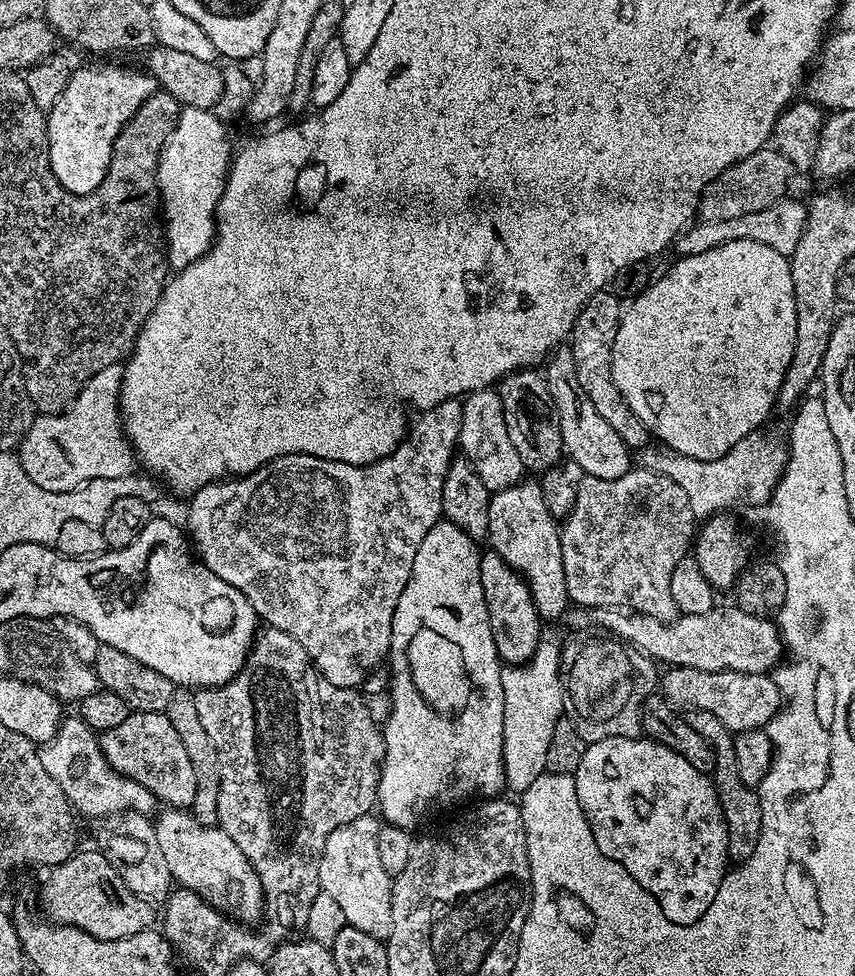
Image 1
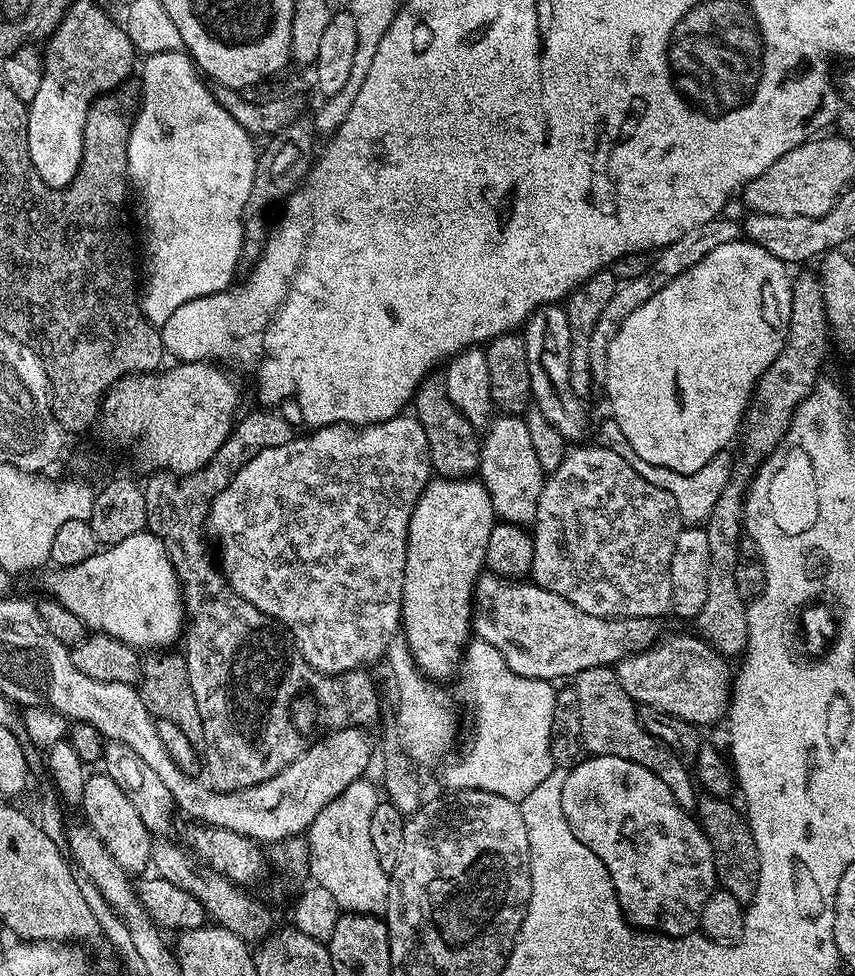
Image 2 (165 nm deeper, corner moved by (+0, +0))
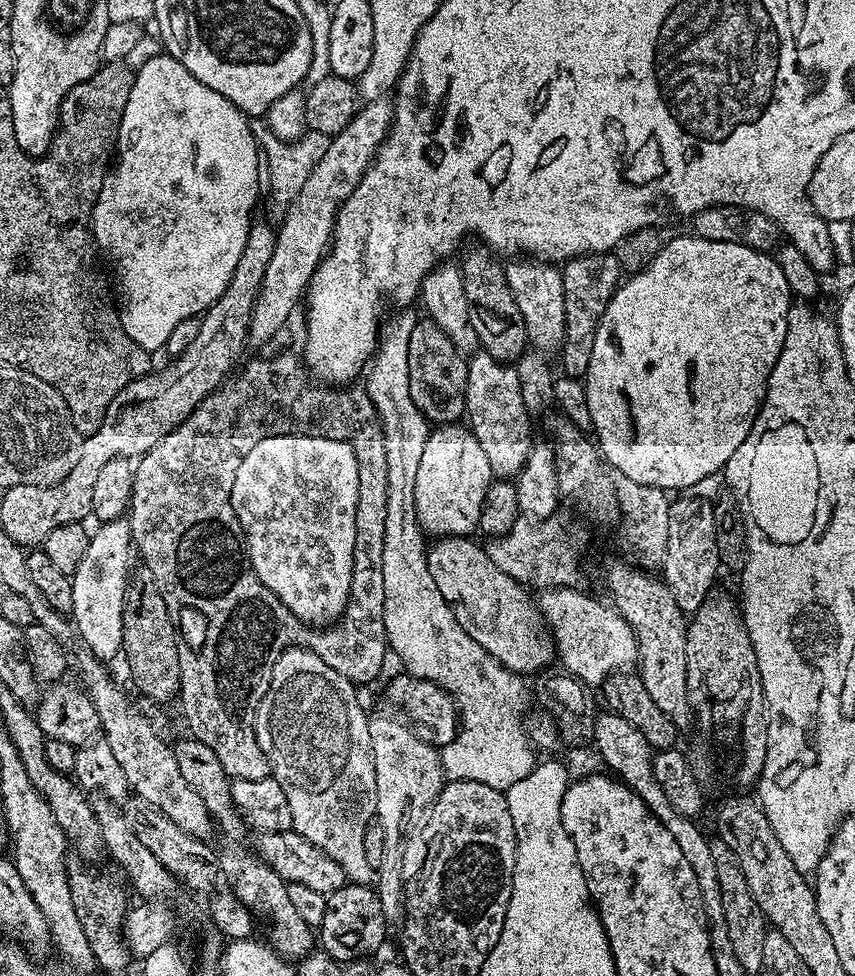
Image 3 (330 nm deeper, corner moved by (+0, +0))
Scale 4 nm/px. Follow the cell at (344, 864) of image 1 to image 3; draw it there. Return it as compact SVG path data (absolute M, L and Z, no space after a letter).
M295 646L287 648L274 662L272 681L266 694L254 705L256 709L256 741L262 754L268 760L268 771L272 779L278 782L278 786L282 786L282 790L286 794L286 802L290 806L290 818L292 819L291 831L306 838L306 842L318 846L318 850L322 850L330 858L334 858L334 862L338 862L338 866L342 866L345 877L351 883L371 885L374 880L374 870L370 866L370 862L366 862L364 843L368 825L373 823L376 815L376 775L374 774L374 758L370 742L370 726L368 725L370 716L369 713L364 713L364 708L360 705L356 692L358 692L357 685L342 678L342 674L338 674L338 670L334 670L334 666L326 666L326 662L322 662L322 658L318 658L318 654L314 654L308 648Z

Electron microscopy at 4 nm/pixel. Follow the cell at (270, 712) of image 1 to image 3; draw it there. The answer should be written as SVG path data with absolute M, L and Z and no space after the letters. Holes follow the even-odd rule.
M268 356L265 360L250 361L244 369L241 367L231 379L221 384L216 391L211 392L200 403L200 407L195 408L181 424L172 429L170 434L166 434L166 438L162 438L162 442L155 444L145 456L139 457L136 460L136 477L134 478L130 515L127 517L128 525L132 531L132 542L135 551L140 551L140 556L144 559L141 560L143 567L148 568L150 574L154 574L154 582L158 586L162 598L166 598L168 612L171 614L173 622L176 623L176 631L182 641L182 646L178 650L178 662L180 663L180 695L178 697L178 704L184 707L184 720L188 723L189 730L192 731L189 733L191 733L195 740L206 742L206 746L210 746L210 750L214 750L218 762L222 762L222 770L226 770L226 774L230 778L239 778L242 780L261 780L270 775L268 760L262 754L262 750L256 741L256 709L253 705L266 694L266 690L272 681L274 662L287 648L293 647L293 645L297 648L308 648L314 654L318 654L318 658L322 658L322 662L326 662L326 666L334 666L334 670L338 670L338 674L342 674L342 678L346 678L351 684L357 686L363 686L363 684L370 683L371 680L378 679L380 671L384 668L384 659L389 659L390 656L388 639L386 638L386 626L384 625L386 582L382 582L382 550L384 549L384 539L386 538L386 487L388 485L385 442L384 435L381 432L381 422L377 416L377 411L374 410L373 402L371 402L367 391L363 387L358 388L356 387L358 385L352 384L345 388L337 388L318 383L311 376L308 368L297 357L296 360L292 356ZM275 436L306 436L329 438L331 441L346 441L355 450L356 457L358 457L359 492L358 506L356 507L356 551L363 559L364 556L368 559L368 565L361 572L360 569L353 571L350 598L348 599L347 606L344 607L344 615L335 624L325 627L323 630L301 622L256 577L252 569L252 563L249 562L248 553L244 547L244 531L234 514L234 506L232 505L234 474L238 474L238 466L242 466L242 458L246 458L246 454L250 454L250 450L254 450L254 446L258 446L258 442L262 442L262 438L274 438Z

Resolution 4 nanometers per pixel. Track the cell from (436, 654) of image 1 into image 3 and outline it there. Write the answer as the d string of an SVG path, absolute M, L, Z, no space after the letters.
M460 422L433 427L422 449L422 462L414 485L414 506L418 506L421 529L432 538L471 537L472 531L477 531L482 502L493 479L490 461L482 446L478 446L478 438L474 438L471 428Z

